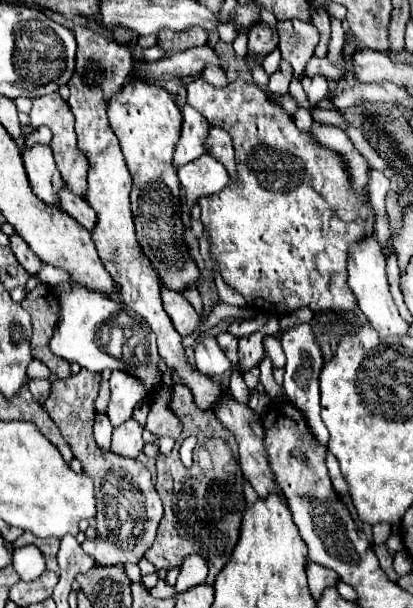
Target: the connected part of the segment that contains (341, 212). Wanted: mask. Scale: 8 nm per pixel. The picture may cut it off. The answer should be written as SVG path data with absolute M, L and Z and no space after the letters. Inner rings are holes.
M198 78L192 80L186 90L188 104L202 112L212 126L220 126L232 136L238 162L240 184L230 182L218 194L198 200L202 208L200 220L212 240L210 252L220 264L224 282L240 292L250 308L266 316L284 316L302 306L310 306L314 312L354 310L356 296L346 282L346 252L352 242L360 242L360 238L368 238L368 234L374 236L376 212L370 202L362 200L362 194L352 190L348 170L344 170L340 156L324 150L324 146L316 146L254 82L234 80L226 88L214 88Z

